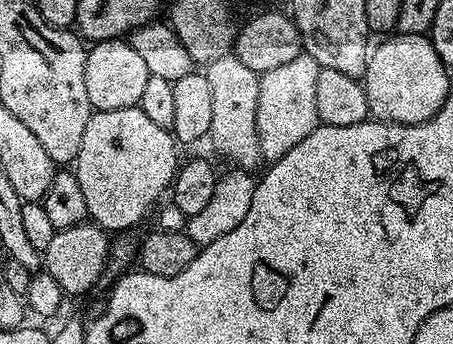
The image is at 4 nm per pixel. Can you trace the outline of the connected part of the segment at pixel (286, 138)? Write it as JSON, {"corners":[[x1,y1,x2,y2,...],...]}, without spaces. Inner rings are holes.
{"corners":[[301,51,298,58,259,73,256,110,256,138,259,144,259,155,271,162,290,154,306,134,310,134,320,124,318,110,314,107,314,85,318,82,321,66,310,58,310,54]]}

